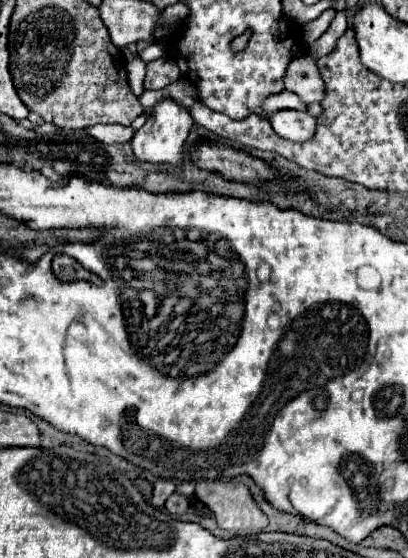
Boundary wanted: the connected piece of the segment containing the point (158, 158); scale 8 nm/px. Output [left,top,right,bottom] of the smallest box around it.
[132,99,194,165]

